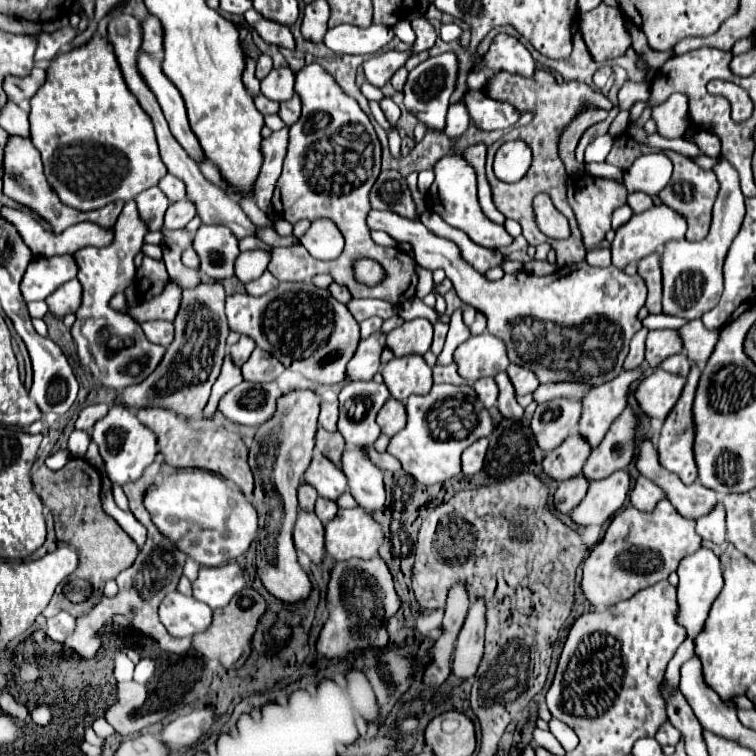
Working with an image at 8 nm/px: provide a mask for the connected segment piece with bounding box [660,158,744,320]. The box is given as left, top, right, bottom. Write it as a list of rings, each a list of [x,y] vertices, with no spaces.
[[[720,158],[712,168],[720,182],[720,192],[714,202],[712,210],[712,226],[704,240],[700,242],[686,242],[674,240],[668,242],[662,250],[662,278],[664,278],[664,296],[662,296],[662,314],[678,316],[686,320],[700,320],[704,312],[712,310],[722,294],[724,280],[722,280],[722,264],[724,256],[738,234],[744,218],[744,196],[740,194],[740,178],[736,168],[726,160]]]

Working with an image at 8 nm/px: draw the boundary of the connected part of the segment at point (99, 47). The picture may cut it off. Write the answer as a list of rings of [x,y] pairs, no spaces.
[[[114,14],[100,20],[98,34],[86,46],[60,52],[46,70],[46,82],[30,100],[30,136],[32,144],[42,154],[46,180],[58,198],[76,210],[96,210],[116,200],[134,200],[140,192],[156,186],[168,172],[158,154],[152,120],[128,90],[112,44],[106,40],[106,26],[112,18]]]

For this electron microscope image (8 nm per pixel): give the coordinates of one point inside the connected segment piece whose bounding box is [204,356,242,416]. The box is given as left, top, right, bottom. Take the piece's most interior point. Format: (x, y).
(230, 376)

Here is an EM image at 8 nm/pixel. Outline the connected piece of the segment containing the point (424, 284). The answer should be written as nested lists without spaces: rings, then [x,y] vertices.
[[[420,268],[418,276],[419,281],[416,289],[416,296],[418,296],[418,298],[424,298],[424,296],[426,296],[426,294],[430,294],[430,290],[432,290],[432,272],[430,270]]]

